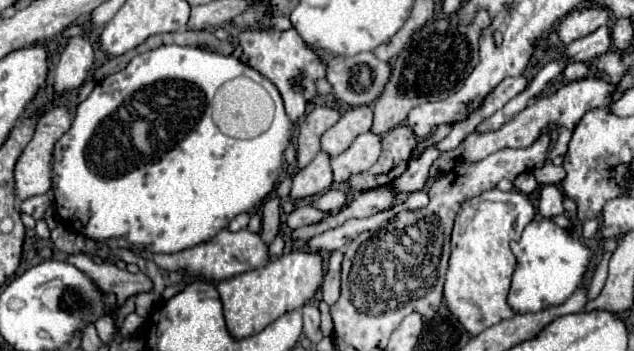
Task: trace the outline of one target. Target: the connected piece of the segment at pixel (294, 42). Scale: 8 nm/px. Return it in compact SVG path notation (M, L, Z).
M252 28L252 30L242 30L238 34L238 42L242 46L242 56L240 62L248 64L250 68L258 70L262 76L266 76L282 94L286 114L292 122L302 118L306 114L308 102L312 102L318 94L316 82L320 78L326 78L326 68L322 58L314 52L314 48L308 48L304 40L300 40L300 34L290 28L290 30L274 30L274 28Z

